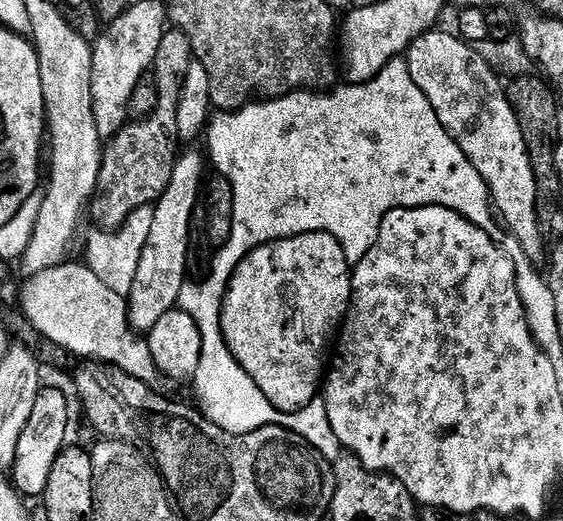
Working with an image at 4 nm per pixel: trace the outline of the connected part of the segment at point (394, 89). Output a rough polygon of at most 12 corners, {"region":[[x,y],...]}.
{"region":[[404,57],[214,113],[233,227],[177,306],[205,417],[280,423],[221,330],[252,250],[367,256],[392,210],[491,214]]}

